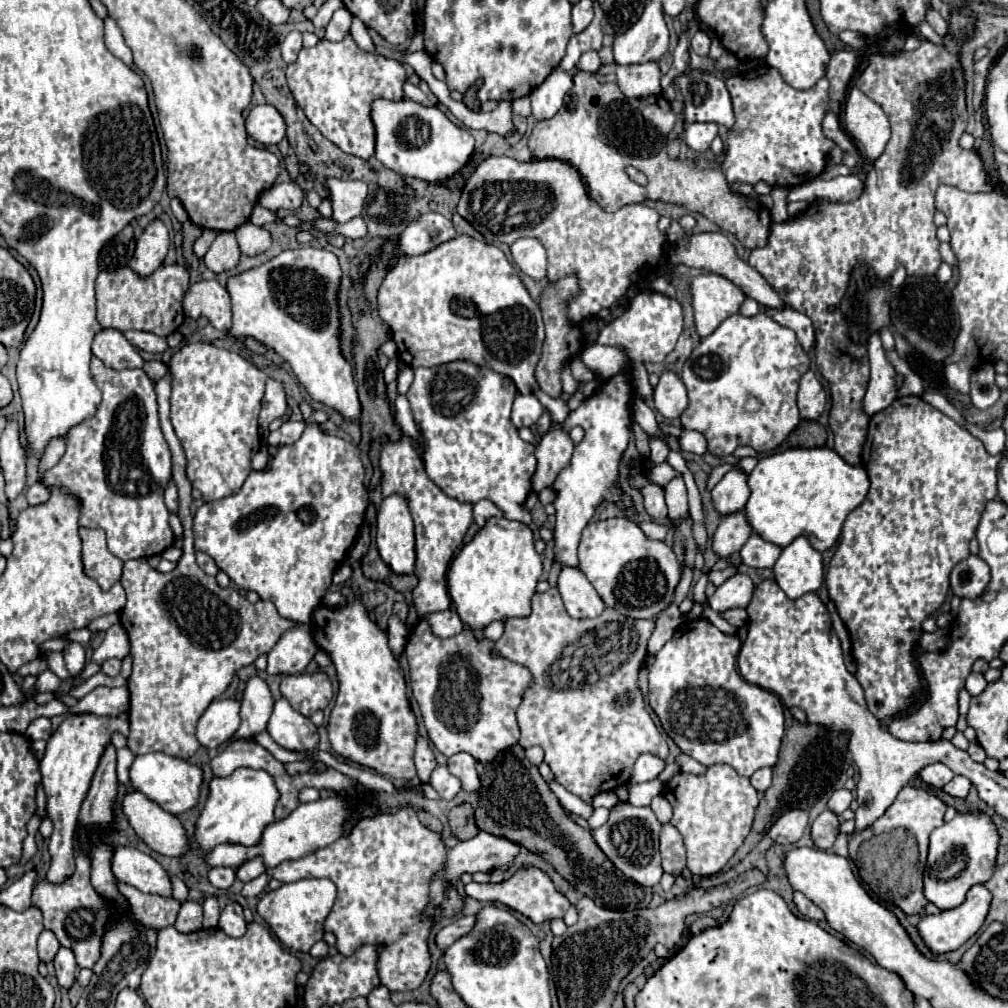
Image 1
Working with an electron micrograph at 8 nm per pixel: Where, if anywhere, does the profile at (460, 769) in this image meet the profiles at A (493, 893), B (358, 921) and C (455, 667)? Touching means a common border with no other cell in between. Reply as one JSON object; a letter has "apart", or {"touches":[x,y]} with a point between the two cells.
{"A":"apart","B":"apart","C":{"touches":[464,752]}}

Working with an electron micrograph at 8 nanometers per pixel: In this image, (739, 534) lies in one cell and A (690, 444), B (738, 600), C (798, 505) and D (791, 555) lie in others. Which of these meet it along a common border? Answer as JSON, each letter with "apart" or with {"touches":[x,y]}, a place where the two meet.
{"A":"apart","B":"apart","C":{"touches":[747,521]},"D":"apart"}

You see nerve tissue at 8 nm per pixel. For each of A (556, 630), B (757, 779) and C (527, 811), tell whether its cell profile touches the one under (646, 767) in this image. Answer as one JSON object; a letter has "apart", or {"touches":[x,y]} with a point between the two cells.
{"A":{"touches":[638,756]},"B":"apart","C":"apart"}

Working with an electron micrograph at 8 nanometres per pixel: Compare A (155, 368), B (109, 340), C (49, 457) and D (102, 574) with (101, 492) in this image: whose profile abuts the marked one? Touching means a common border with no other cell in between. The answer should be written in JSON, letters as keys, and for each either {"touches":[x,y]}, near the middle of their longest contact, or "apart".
{"A":{"touches":[147,375]},"B":{"touches":[114,368]},"C":{"touches":[57,461]},"D":{"touches":[106,540]}}

